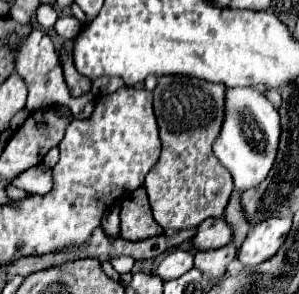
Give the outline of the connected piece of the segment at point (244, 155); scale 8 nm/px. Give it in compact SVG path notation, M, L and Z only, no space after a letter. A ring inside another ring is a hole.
M252 86L226 90L226 120L218 140L214 142L214 154L222 166L232 174L238 192L256 188L272 170L280 142L280 114L268 102L268 98ZM248 126L248 132L244 130Z

